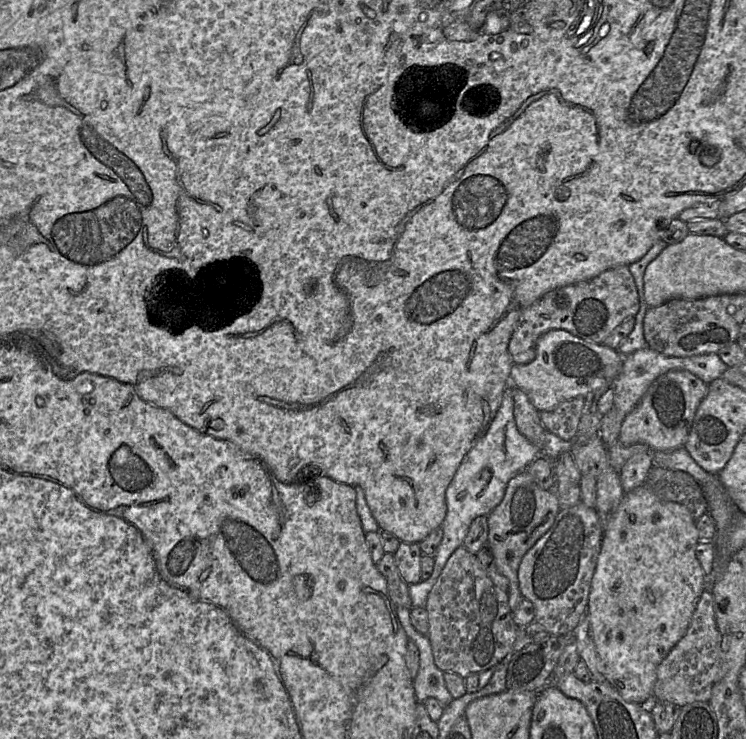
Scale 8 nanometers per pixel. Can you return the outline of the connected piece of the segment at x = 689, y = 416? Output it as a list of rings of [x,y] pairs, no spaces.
[[[672,370],[655,379],[636,408],[623,420],[619,441],[624,445],[644,443],[653,451],[684,447],[693,418],[708,393],[708,384],[685,370]]]

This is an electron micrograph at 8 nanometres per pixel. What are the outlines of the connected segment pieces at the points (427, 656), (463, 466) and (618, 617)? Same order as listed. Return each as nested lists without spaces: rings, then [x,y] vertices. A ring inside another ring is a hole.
[[[395,606],[395,609],[406,635],[414,641],[419,650],[419,671],[413,680],[417,703],[433,697],[445,708],[453,700],[453,697],[445,686],[444,672],[434,662],[428,637],[422,635],[413,627],[410,620],[410,609],[401,606]]]
[[[508,386],[505,389],[501,405],[486,432],[464,457],[446,489],[447,512],[440,527],[443,535],[433,557],[433,572],[427,580],[409,584],[409,595],[413,607],[426,607],[430,590],[449,557],[463,545],[472,521],[479,516],[487,517],[503,500],[508,482],[524,471],[540,455],[540,449],[521,435],[517,429],[513,412],[513,388],[514,386]]]
[[[646,484],[625,493],[617,511],[604,531],[601,549],[593,574],[588,598],[587,618],[590,624],[592,638],[598,654],[598,668],[606,680],[620,693],[621,697],[631,703],[650,705],[653,700],[653,689],[657,678],[657,668],[672,648],[685,635],[691,622],[696,604],[707,587],[707,575],[696,556],[696,547],[700,541],[696,520],[689,510],[675,502],[660,499]]]

